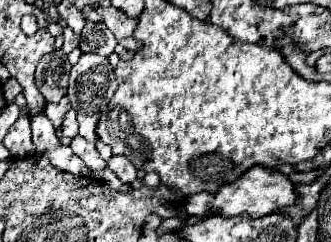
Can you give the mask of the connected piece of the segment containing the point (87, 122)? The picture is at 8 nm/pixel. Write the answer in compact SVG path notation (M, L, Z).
M81 55L79 63L71 69L67 97L69 97L71 105L73 105L73 109L79 113L77 115L77 119L79 119L79 135L85 137L89 143L97 141L95 125L99 121L99 113L101 113L101 109L107 107L107 103L113 97L115 89L117 89L117 79L113 75L113 67L101 55Z

